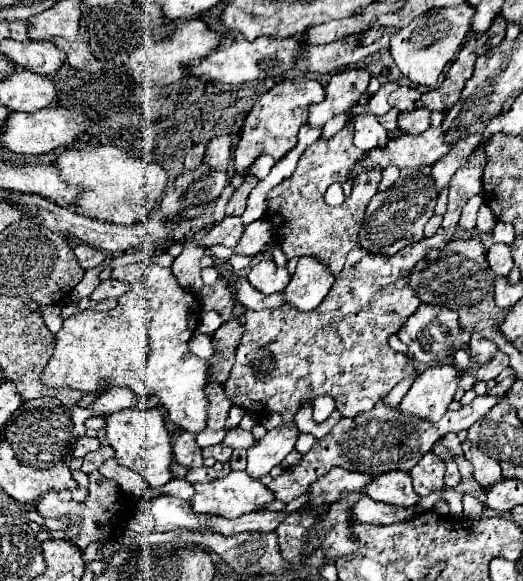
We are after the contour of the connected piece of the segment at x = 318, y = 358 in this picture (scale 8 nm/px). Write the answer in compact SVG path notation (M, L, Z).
M478 151L474 157L468 159L468 163L454 173L448 189L448 209L444 213L442 225L434 237L422 239L416 245L400 249L396 255L374 255L366 253L366 249L352 249L348 253L346 265L340 275L336 275L334 285L328 291L328 297L324 301L308 311L294 311L288 305L282 305L282 309L266 309L266 311L244 311L240 315L244 335L236 347L236 361L228 375L228 379L222 383L226 397L244 411L252 413L278 413L282 415L282 423L290 425L294 423L294 415L310 405L320 395L330 395L336 401L336 409L342 413L342 417L358 417L366 415L380 399L384 399L394 385L398 385L402 379L416 373L414 363L408 355L396 353L388 345L388 337L392 333L398 333L400 325L406 321L408 315L412 315L420 299L418 295L408 287L406 271L412 271L412 267L430 251L430 249L442 249L450 239L458 225L460 211L466 205L466 201L472 195L482 193L482 167L486 163L484 151Z

